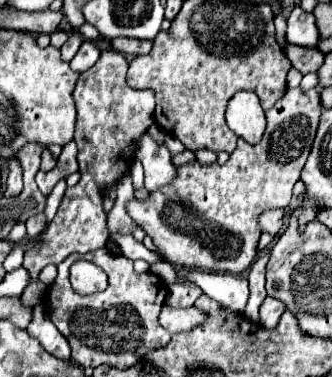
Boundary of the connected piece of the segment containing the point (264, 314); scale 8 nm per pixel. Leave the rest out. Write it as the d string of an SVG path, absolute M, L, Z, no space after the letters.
M266 297L264 303L262 303L262 307L260 307L260 323L264 327L274 329L278 325L278 319L282 317L284 311L286 311L286 307L284 307L282 301L278 301L274 297Z

